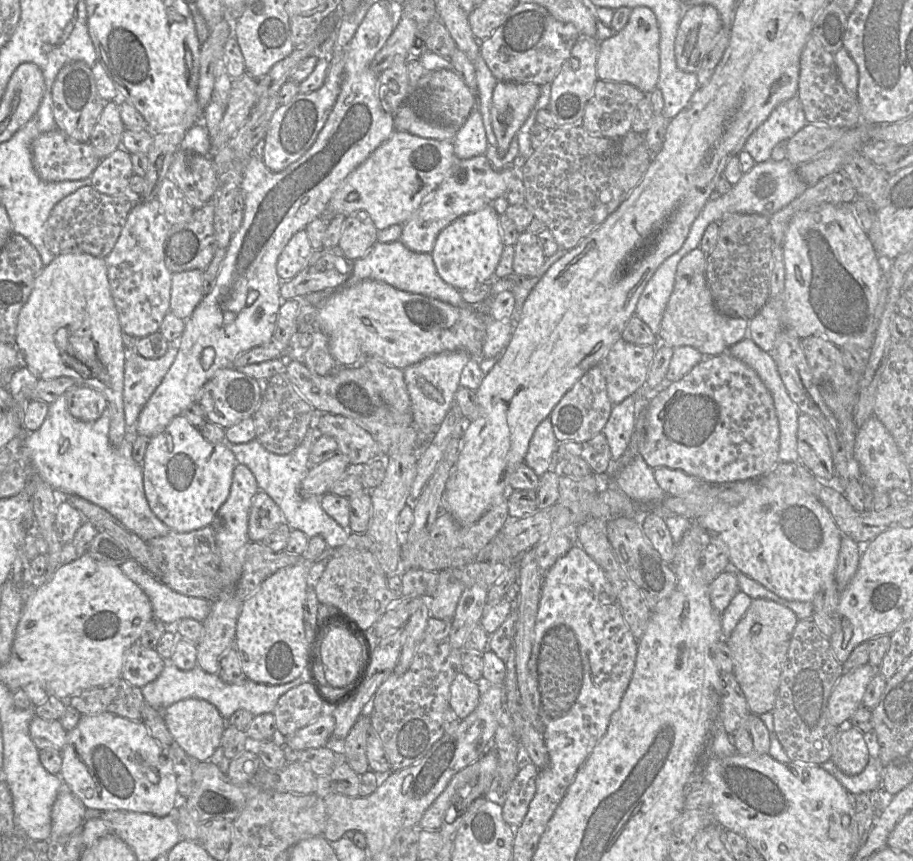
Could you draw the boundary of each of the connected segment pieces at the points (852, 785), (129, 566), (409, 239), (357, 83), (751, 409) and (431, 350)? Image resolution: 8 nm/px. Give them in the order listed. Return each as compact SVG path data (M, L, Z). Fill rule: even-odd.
M870 754L869 761L864 770L854 776L844 774L832 760L820 766L834 776L852 796L860 793L870 793L873 790L882 788L885 766L879 756L872 756Z
M130 558L119 566L148 596L155 619L173 626L182 619L195 619L201 623L211 610L211 601L183 595L172 590L148 573L137 561Z
M485 155L456 160L441 184L426 198L419 209L402 225L400 241L410 250L430 253L442 229L457 218L475 212L496 198L505 196L511 182L519 177L513 165L496 170Z
M377 1L372 4L352 40L345 47L344 78L336 103L313 145L297 161L281 172L270 171L264 161L254 155L246 161L241 185L245 197L243 223L231 238L213 290L202 298L186 320L173 364L138 416L135 424L138 435L152 438L160 433L174 417L181 415L191 404L198 403L202 388L219 370L231 367L240 354L272 341L282 303L282 281L276 268L279 255L295 233L305 229L309 222L319 217L343 181L395 131L394 114L386 113L381 108L378 75L370 69L372 60L394 29L385 3Z
M724 353L704 359L681 379L664 384L651 397L647 425L639 455L652 469L668 467L711 484L760 478L779 461L779 422L771 393L757 372Z
M364 280L361 283L348 287L346 289L337 289L326 302L318 309L317 314L317 328L322 330L328 337L329 349L333 358L337 361L338 367L361 367L370 358L377 358L386 364L405 369L411 365L419 363L420 361L443 352L465 351L471 359L483 359L483 344L486 338L486 327L488 324L488 317L482 313L478 308L480 306L453 306L441 300L415 293L405 292L394 288L393 286L376 280Z

